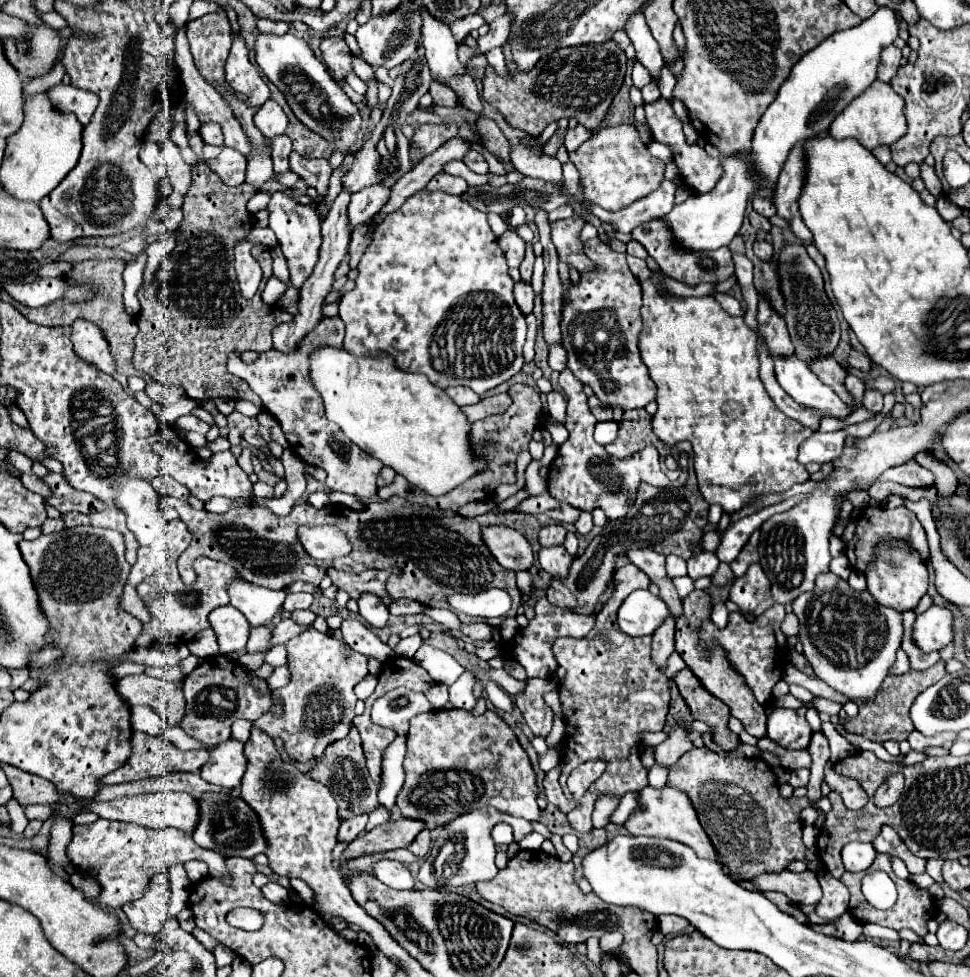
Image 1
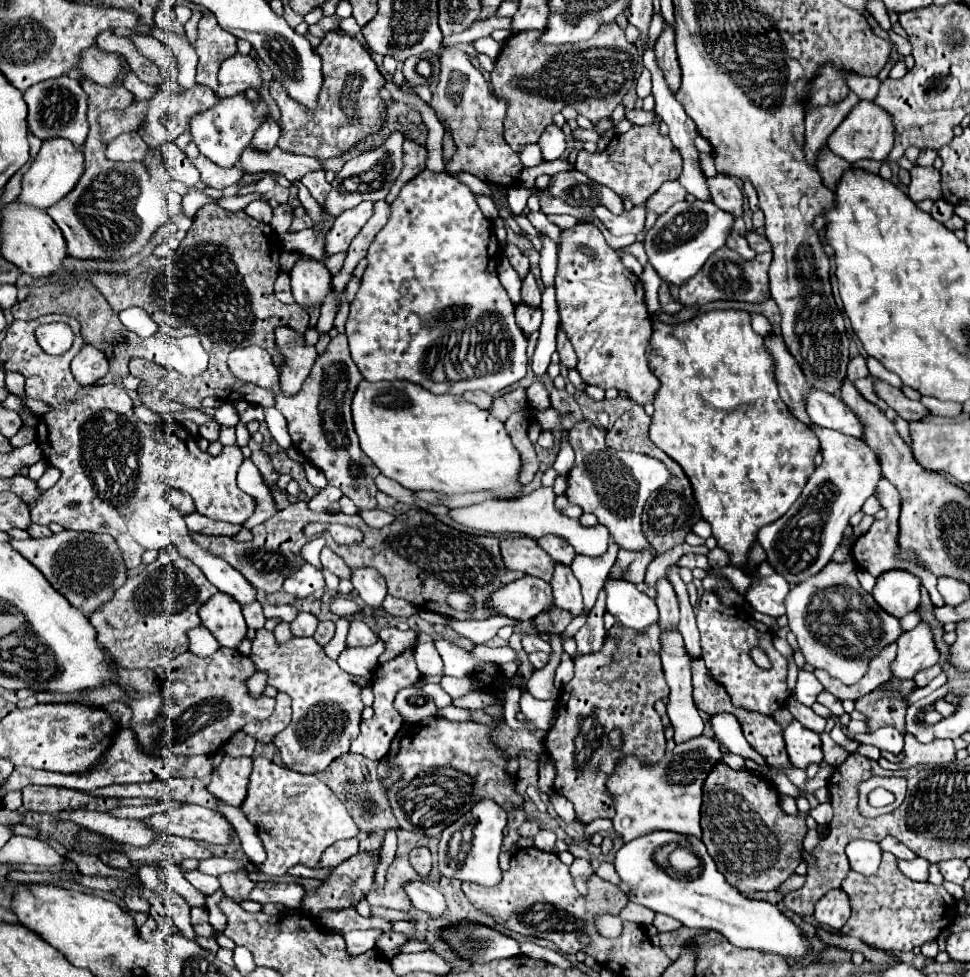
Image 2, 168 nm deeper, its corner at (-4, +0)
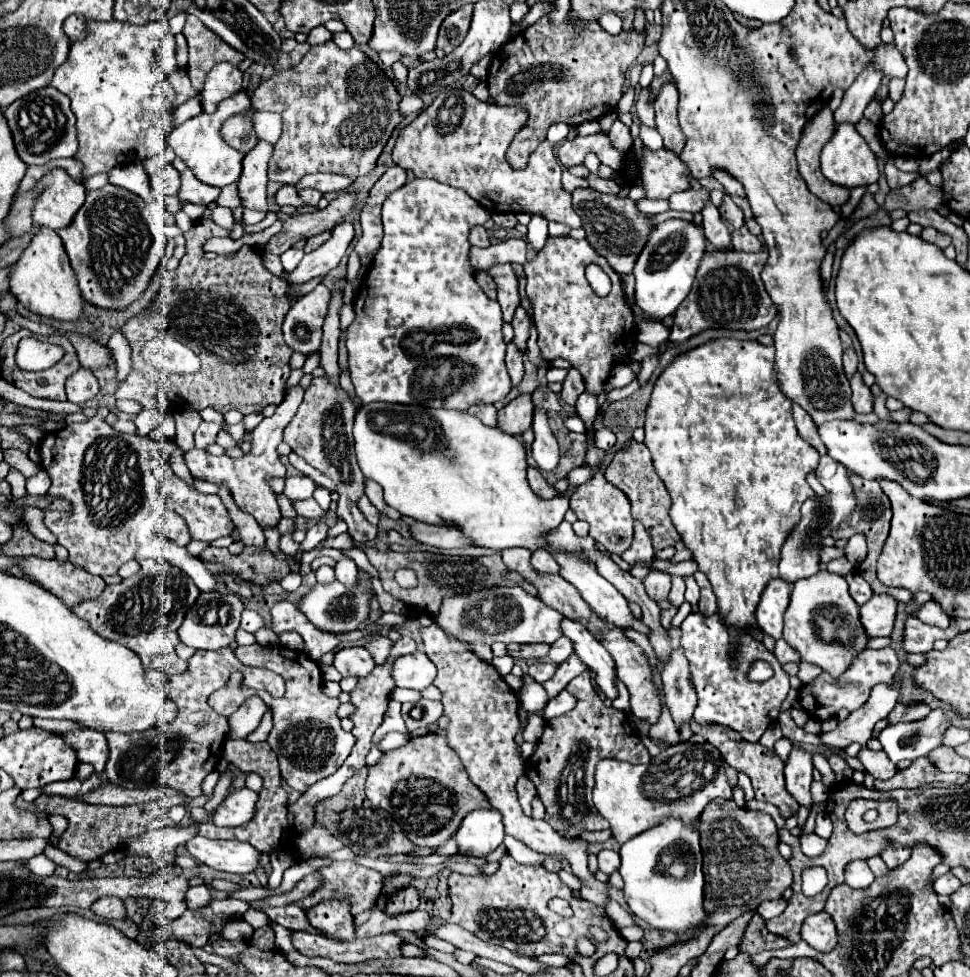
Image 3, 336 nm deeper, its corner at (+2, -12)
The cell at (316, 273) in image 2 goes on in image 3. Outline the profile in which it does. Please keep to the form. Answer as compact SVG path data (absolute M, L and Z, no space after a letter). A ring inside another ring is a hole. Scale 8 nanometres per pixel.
M319 284L315 290L291 304L283 322L283 338L293 352L299 352L307 358L319 350L329 300L329 288Z

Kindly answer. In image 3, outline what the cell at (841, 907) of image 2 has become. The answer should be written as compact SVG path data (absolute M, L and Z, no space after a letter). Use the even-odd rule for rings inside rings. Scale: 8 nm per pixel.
M819 912L809 916L803 922L801 938L819 952L831 952L837 946L837 930L827 912Z

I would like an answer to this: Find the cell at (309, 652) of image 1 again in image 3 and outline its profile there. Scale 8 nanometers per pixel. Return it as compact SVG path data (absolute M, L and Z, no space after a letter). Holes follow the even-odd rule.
M261 644L237 646L235 656L243 666L269 668L275 674L283 676L283 680L287 684L285 696L273 698L267 692L241 688L243 676L241 676L241 672L233 672L227 686L223 686L221 690L217 690L209 696L209 706L223 716L231 716L247 698L259 696L269 706L269 710L273 714L273 730L269 732L267 742L269 742L271 750L277 754L283 780L293 790L305 792L311 784L319 782L321 778L331 776L349 756L349 752L355 744L355 738L351 732L343 732L343 728L339 724L339 718L337 718L339 700L323 694L323 690L321 690L323 680L321 680L319 666L307 654L295 652L295 650L289 650L283 646L261 646Z

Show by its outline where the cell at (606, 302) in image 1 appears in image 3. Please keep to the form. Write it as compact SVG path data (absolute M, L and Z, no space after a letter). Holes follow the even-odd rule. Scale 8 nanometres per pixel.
M549 238L539 254L523 264L527 278L527 296L533 302L535 326L539 330L541 354L549 358L565 358L577 368L587 384L587 392L601 394L615 362L625 362L635 344L637 328L633 312L623 298L621 278L601 258L587 240ZM589 264L601 266L611 278L613 288L607 298L599 298L585 278Z

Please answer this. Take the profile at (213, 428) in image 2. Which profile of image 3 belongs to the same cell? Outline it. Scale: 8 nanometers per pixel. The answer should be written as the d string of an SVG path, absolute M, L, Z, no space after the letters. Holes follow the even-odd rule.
M201 422L201 426L195 432L195 446L197 448L207 448L211 444L215 444L215 436L221 430L223 424L211 424L211 422Z

